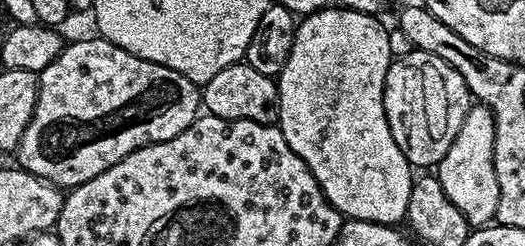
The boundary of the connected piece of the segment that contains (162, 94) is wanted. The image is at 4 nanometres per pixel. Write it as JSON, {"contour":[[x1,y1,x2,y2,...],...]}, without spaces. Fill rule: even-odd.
{"contour":[[101,35,93,36,87,41,74,41,71,45,69,42,63,48,62,54,47,69,42,70,38,78,38,102,16,150,17,164,21,168,28,170,32,175,36,175,41,181,48,181,52,185,57,185,63,191,74,189,80,183,88,183,88,179,96,179,96,175,100,175,100,171,108,171,108,167,120,163,120,159,124,159,134,149,152,143,170,141,176,135,180,135,180,131,187,129,200,116,200,110,203,108,199,86,194,85,192,79,184,79,184,75,180,75,180,71,172,71,172,67,160,67,160,63,148,63,148,59,140,59,136,55,124,51,124,47,116,47]]}

